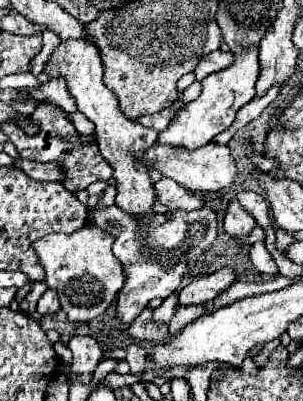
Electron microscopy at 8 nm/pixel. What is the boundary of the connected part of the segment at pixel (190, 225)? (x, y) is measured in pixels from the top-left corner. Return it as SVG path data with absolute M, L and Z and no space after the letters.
M111 205L99 211L91 211L89 221L115 237L113 255L127 271L127 281L119 293L115 315L115 319L123 325L131 325L151 299L165 299L171 295L179 287L185 271L203 257L205 249L211 247L217 237L215 211L207 205L191 213L171 211L171 219L157 213L149 215L149 219L129 219L129 215L125 215L117 205Z

